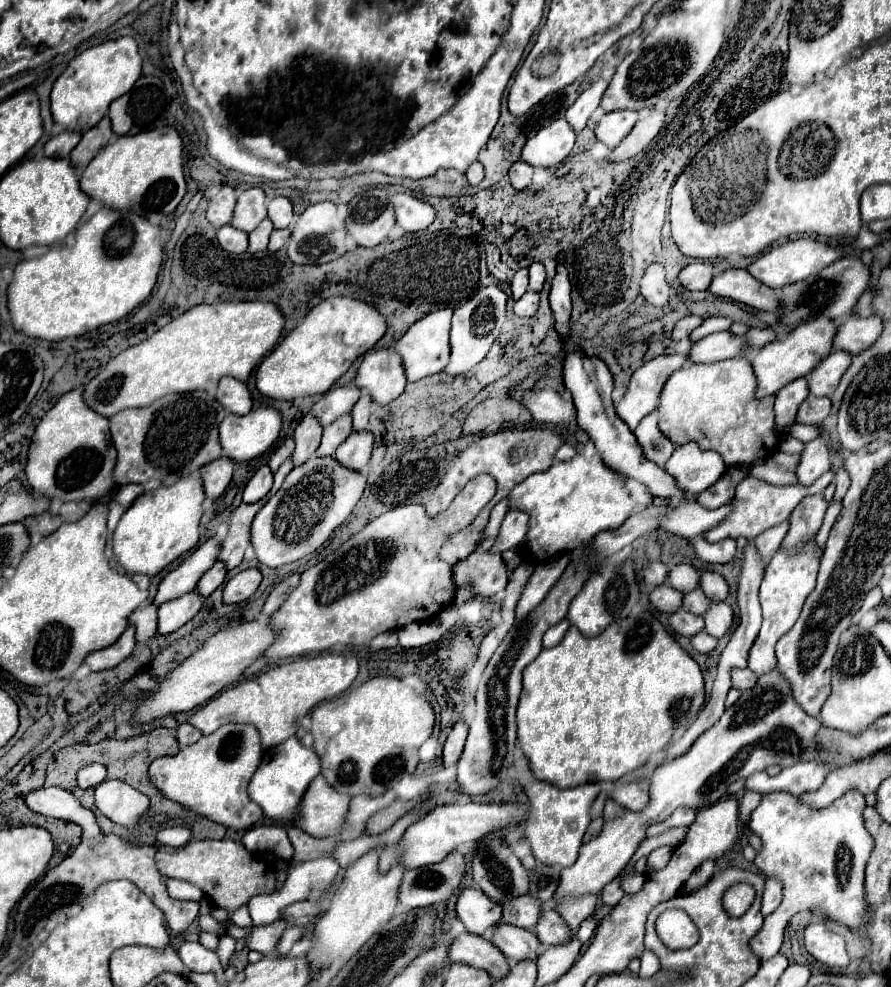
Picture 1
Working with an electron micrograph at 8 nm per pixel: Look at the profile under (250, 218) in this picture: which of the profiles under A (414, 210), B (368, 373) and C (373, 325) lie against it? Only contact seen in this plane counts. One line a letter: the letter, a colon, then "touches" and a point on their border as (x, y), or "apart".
A: apart
B: apart
C: apart

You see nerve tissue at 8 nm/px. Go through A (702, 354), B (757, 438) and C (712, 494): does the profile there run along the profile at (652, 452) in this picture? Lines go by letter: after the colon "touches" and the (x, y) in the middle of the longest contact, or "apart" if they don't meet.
A: apart
B: touches (661, 431)
C: apart

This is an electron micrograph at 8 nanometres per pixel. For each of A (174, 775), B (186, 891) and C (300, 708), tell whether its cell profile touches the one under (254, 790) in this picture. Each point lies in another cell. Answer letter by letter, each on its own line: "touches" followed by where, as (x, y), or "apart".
A: touches (248, 784)
B: apart
C: touches (277, 744)

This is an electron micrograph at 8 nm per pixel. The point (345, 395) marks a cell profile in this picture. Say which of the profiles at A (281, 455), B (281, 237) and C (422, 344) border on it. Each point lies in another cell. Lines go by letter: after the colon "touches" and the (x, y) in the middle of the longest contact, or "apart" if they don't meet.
A: apart
B: apart
C: apart

